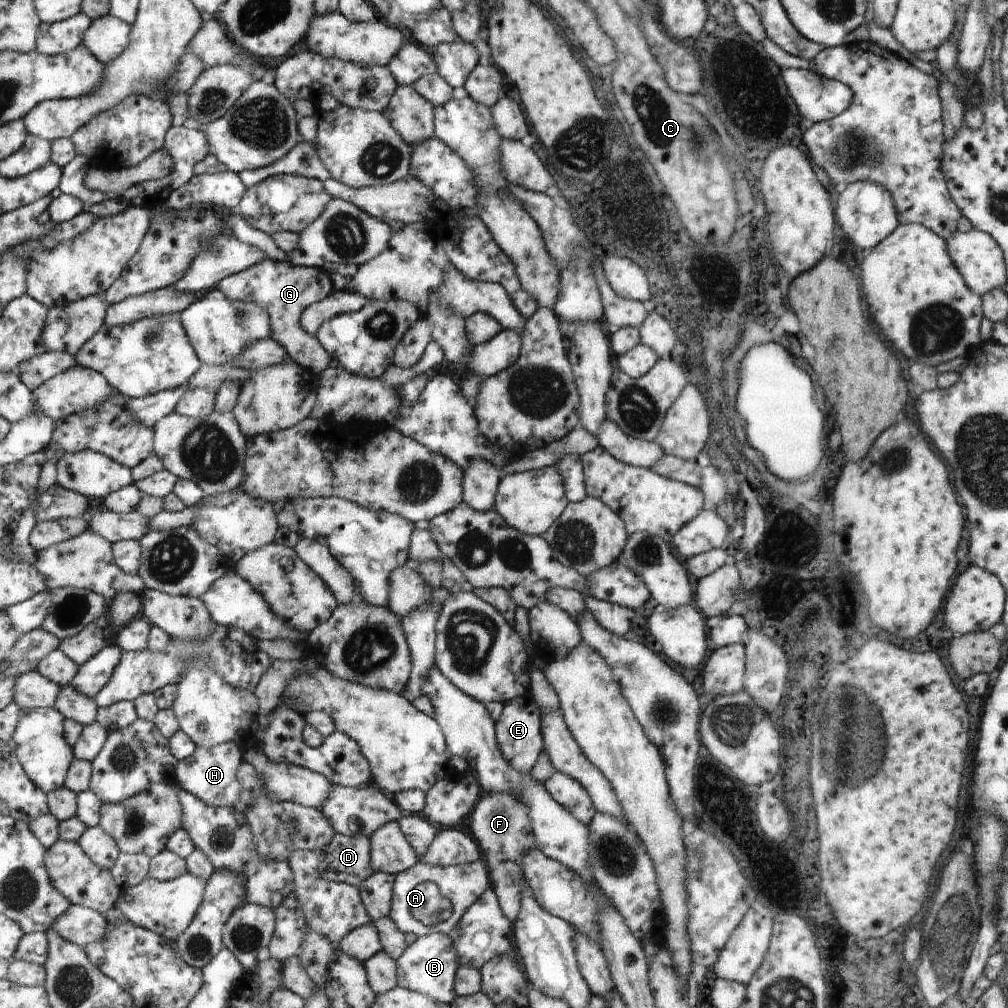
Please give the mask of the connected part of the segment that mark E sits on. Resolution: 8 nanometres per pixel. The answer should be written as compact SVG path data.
M521 696L503 704L503 712L496 720L496 737L504 758L521 773L533 770L544 752L541 707L532 696Z

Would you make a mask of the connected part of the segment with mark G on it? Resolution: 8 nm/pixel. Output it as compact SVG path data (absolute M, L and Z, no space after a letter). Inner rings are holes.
M266 259L244 271L222 279L214 290L231 301L252 300L260 305L270 316L272 336L284 346L287 356L295 363L312 371L316 376L330 367L329 351L316 336L307 333L301 325L301 316L314 303L324 300L332 294L330 273L324 268L303 267L288 261Z

